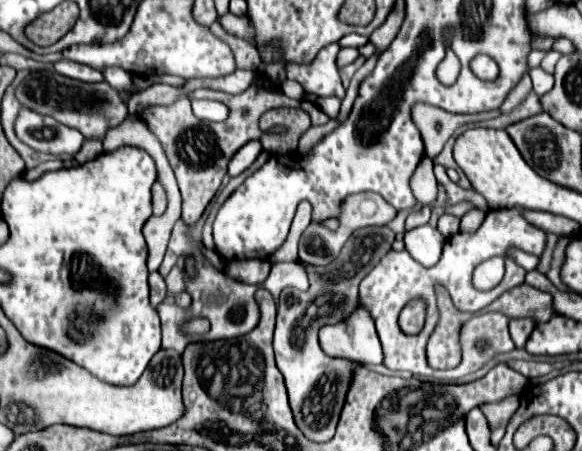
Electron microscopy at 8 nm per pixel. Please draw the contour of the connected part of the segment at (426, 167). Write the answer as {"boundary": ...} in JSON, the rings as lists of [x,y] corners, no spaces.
{"boundary":[[[424,157],[420,161],[418,169],[412,175],[410,189],[422,205],[428,205],[436,199],[436,177],[434,177],[434,171],[432,171],[432,159],[430,157]]]}

